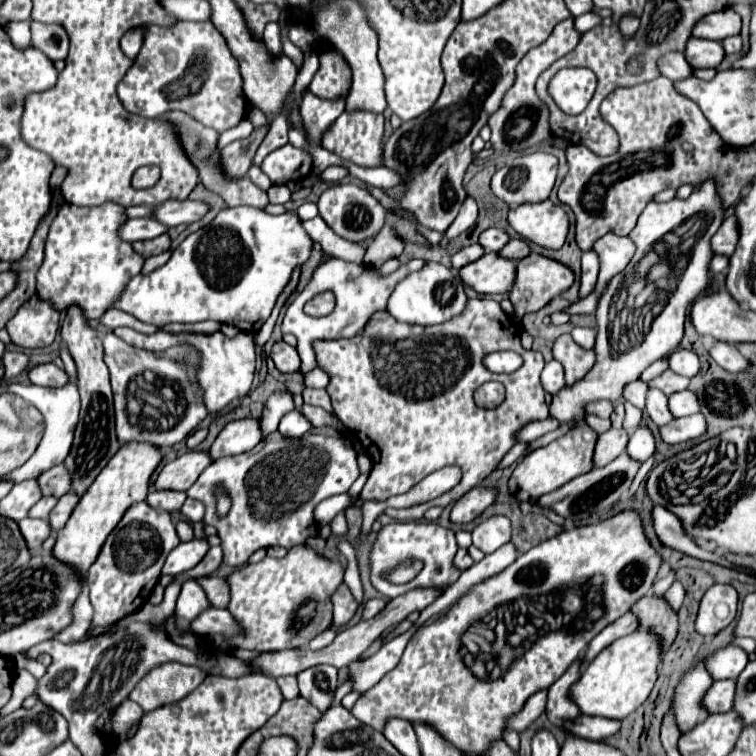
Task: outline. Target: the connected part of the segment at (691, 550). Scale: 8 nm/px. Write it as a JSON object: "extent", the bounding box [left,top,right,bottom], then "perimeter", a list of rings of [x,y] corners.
{"extent":[653,505,729,563],"perimeter":[[[655,505],[653,507],[653,525],[655,525],[655,531],[657,531],[659,539],[667,547],[677,549],[677,551],[681,551],[685,555],[691,555],[691,557],[697,557],[697,559],[705,559],[705,561],[713,561],[713,563],[729,563],[725,557],[701,549],[695,543],[695,539],[683,529],[681,519],[677,515],[673,515],[669,509]]]}

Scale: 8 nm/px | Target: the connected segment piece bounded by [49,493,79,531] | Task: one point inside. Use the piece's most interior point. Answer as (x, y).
(63, 509)

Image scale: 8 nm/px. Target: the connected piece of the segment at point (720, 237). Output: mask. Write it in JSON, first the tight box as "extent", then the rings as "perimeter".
{"extent":[713,215,739,255],"perimeter":[[[729,215],[721,229],[713,235],[713,251],[715,253],[725,253],[725,255],[733,255],[735,247],[739,243],[739,223],[737,223],[737,217],[735,215]]]}

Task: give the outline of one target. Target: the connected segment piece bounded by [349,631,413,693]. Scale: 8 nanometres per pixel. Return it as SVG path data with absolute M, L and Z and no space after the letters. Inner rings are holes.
M413 631L403 633L403 635L395 637L395 639L391 639L373 657L363 659L363 661L357 661L355 665L351 665L349 667L349 675L353 677L353 691L365 693L375 683L379 683L379 679L383 679L383 675L389 673L399 663L401 655L403 655L403 647L409 641L411 633Z

